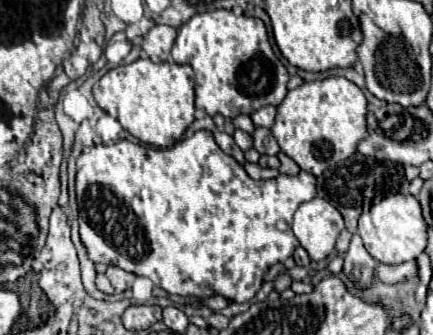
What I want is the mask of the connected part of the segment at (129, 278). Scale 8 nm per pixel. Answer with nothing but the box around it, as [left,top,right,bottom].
[105,265,135,293]

